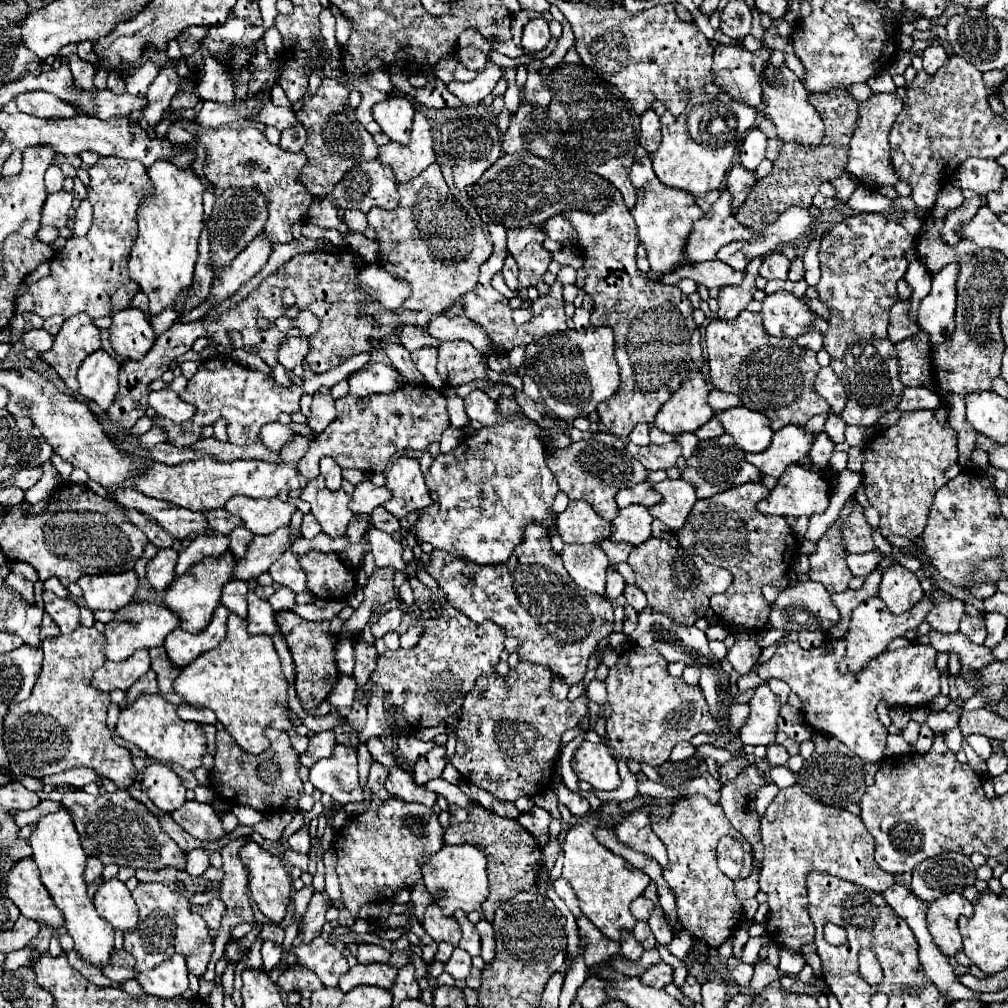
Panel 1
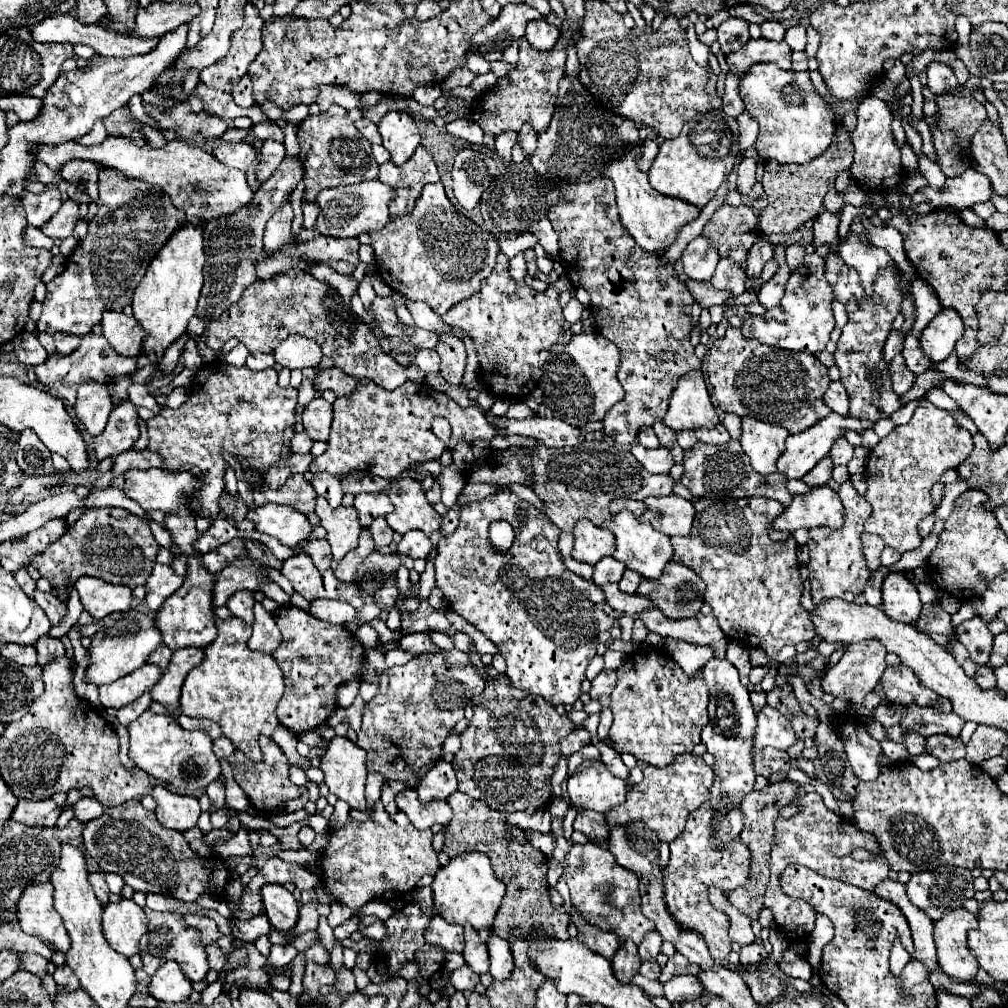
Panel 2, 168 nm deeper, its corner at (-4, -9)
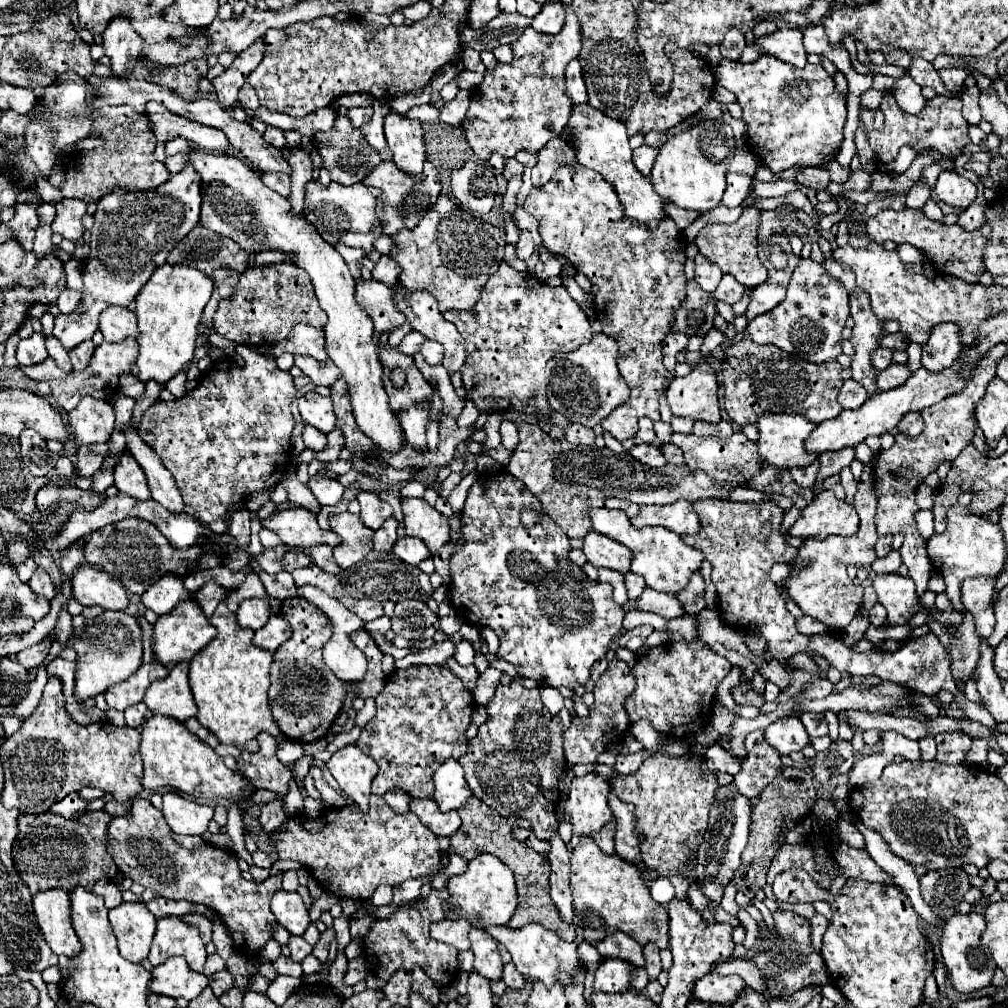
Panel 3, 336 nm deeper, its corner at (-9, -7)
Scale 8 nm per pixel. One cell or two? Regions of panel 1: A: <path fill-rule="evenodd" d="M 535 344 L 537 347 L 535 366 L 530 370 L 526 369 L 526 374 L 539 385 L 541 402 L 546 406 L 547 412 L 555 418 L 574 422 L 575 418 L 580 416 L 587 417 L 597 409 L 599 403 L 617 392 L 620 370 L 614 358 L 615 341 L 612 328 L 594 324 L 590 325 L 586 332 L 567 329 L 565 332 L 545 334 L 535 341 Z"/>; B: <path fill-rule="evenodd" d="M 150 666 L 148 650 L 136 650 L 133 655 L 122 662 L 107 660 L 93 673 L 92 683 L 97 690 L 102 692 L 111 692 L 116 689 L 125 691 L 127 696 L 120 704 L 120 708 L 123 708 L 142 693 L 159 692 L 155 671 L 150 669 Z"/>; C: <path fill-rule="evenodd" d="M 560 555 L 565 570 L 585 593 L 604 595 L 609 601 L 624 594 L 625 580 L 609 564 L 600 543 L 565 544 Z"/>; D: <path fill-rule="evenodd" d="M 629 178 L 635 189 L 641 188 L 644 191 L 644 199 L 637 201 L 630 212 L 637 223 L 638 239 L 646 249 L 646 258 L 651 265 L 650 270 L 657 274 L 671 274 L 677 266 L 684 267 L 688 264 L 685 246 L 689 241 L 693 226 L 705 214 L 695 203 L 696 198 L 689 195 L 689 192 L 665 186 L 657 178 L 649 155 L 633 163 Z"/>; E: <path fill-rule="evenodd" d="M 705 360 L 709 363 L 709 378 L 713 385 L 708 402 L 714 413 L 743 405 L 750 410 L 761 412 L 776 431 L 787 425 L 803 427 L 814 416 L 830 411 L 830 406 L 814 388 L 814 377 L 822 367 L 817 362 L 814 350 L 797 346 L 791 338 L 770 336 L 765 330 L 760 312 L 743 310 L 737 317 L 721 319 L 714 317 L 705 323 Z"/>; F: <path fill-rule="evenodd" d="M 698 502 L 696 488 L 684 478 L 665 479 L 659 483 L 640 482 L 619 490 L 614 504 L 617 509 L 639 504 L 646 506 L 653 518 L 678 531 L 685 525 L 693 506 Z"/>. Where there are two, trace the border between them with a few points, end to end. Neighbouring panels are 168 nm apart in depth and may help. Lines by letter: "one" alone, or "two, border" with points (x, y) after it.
A: one
B: two, border (149, 668), (138, 680), (127, 692)
C: two, border (609, 564), (605, 570), (604, 594)
D: one
E: two, border (713, 387), (726, 393), (734, 393), (740, 399), (741, 404)
F: two, border (652, 485), (661, 498), (656, 504), (648, 508)

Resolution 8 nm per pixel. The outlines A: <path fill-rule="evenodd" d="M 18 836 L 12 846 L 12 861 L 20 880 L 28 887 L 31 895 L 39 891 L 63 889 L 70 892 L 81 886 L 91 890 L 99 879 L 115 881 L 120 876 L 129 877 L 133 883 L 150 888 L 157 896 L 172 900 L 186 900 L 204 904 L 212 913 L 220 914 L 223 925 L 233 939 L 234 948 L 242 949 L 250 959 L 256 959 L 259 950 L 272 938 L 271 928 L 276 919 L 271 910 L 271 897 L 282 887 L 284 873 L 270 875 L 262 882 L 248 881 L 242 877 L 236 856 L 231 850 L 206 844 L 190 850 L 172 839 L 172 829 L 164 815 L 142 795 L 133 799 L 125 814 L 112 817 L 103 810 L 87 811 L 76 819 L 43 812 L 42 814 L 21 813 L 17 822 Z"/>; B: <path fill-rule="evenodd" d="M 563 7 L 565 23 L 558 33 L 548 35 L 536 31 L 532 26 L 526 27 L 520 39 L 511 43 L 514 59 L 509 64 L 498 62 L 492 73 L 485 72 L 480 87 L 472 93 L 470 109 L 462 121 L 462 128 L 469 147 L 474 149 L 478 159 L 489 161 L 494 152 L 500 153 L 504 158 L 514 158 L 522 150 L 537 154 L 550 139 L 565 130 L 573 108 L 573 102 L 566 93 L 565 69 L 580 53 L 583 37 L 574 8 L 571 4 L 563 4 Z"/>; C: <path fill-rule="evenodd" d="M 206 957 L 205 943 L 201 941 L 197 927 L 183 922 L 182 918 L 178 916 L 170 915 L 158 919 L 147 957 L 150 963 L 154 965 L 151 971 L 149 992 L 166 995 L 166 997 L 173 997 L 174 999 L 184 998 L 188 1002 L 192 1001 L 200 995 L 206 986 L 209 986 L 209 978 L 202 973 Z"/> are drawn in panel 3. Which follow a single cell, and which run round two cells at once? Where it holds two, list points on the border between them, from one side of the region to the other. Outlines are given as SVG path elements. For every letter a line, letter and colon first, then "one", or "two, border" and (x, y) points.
A: two, border (113, 817), (108, 822), (106, 828), (107, 840), (105, 847), (120, 875)
B: one
C: two, border (154, 966), (163, 962), (169, 956), (180, 955), (192, 970), (201, 973)

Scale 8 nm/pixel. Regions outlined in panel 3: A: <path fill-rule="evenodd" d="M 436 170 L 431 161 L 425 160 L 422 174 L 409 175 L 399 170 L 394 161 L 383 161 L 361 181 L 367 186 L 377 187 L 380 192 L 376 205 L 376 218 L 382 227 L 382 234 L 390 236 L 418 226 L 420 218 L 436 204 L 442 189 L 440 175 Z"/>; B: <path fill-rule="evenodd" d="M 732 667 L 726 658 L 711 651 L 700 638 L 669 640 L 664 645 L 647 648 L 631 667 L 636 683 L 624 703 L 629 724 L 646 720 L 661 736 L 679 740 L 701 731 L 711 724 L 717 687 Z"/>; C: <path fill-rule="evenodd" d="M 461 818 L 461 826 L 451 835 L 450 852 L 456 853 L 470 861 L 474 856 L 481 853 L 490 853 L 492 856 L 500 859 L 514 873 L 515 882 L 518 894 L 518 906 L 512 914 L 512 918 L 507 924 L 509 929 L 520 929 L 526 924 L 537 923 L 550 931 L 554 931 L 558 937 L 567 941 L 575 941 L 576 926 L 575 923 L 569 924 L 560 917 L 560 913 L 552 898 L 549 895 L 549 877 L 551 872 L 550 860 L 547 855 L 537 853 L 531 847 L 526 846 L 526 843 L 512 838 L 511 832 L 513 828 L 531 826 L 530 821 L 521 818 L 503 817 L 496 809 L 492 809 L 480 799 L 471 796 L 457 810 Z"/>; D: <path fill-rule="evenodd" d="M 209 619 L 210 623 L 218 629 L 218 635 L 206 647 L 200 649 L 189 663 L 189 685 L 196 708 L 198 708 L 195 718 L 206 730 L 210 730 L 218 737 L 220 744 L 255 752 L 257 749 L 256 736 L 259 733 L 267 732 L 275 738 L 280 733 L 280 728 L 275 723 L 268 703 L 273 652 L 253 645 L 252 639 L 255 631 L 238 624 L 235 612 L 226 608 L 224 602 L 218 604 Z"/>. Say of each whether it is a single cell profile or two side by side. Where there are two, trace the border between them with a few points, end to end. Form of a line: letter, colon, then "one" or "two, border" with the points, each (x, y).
A: one
B: one
C: one
D: one

